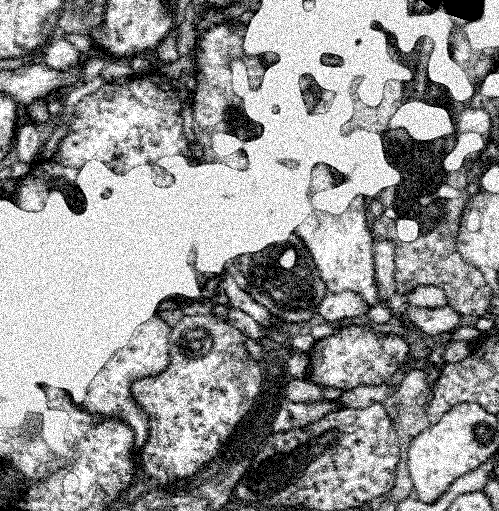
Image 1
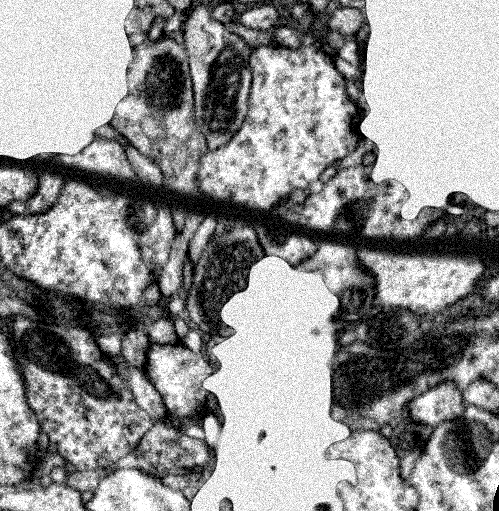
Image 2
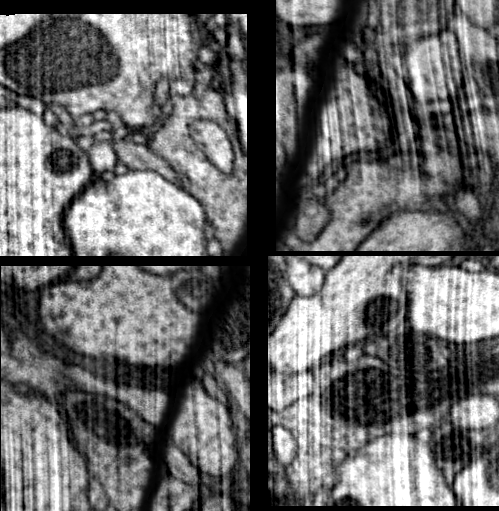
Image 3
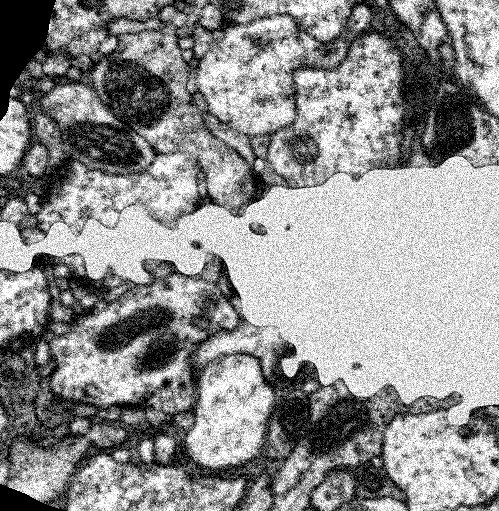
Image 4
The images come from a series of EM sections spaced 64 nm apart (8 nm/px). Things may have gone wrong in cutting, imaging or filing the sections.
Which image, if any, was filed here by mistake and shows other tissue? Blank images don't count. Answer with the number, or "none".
none

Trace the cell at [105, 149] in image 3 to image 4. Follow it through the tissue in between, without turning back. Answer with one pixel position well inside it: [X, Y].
[211, 17]

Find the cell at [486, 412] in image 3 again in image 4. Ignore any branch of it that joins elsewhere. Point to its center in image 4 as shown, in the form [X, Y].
[338, 488]

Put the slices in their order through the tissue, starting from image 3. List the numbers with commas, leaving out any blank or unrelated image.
3, 1, 2, 4

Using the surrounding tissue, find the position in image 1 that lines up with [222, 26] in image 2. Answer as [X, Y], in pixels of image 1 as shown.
[22, 176]

